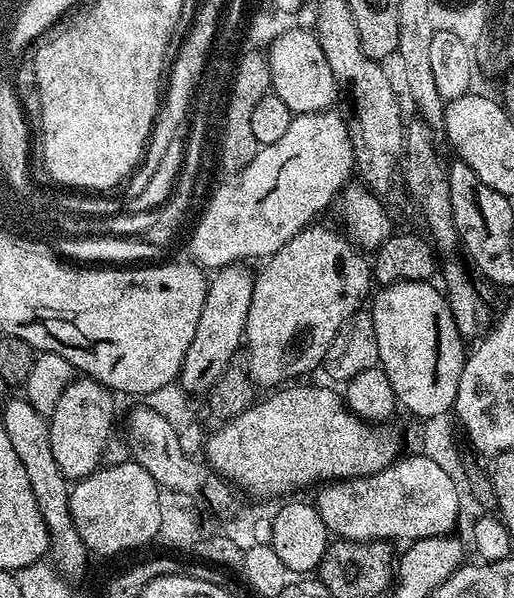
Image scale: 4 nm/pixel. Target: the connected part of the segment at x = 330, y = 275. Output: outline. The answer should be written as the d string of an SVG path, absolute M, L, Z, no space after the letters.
M315 222L309 228L300 230L300 234L296 234L284 246L280 246L280 250L276 250L268 257L268 262L262 269L257 269L254 277L254 289L252 290L252 302L248 310L248 322L246 323L246 335L244 337L244 352L250 355L250 364L248 363L248 371L251 380L255 385L266 387L266 390L274 390L279 386L285 385L287 382L297 381L299 378L306 378L314 367L321 365L326 359L326 351L328 346L332 346L332 338L336 338L336 334L340 330L340 326L344 326L346 319L351 316L353 312L359 311L363 307L362 299L371 291L372 285L372 264L369 259L366 260L361 251L341 231L338 232L334 228L325 228L322 222Z

